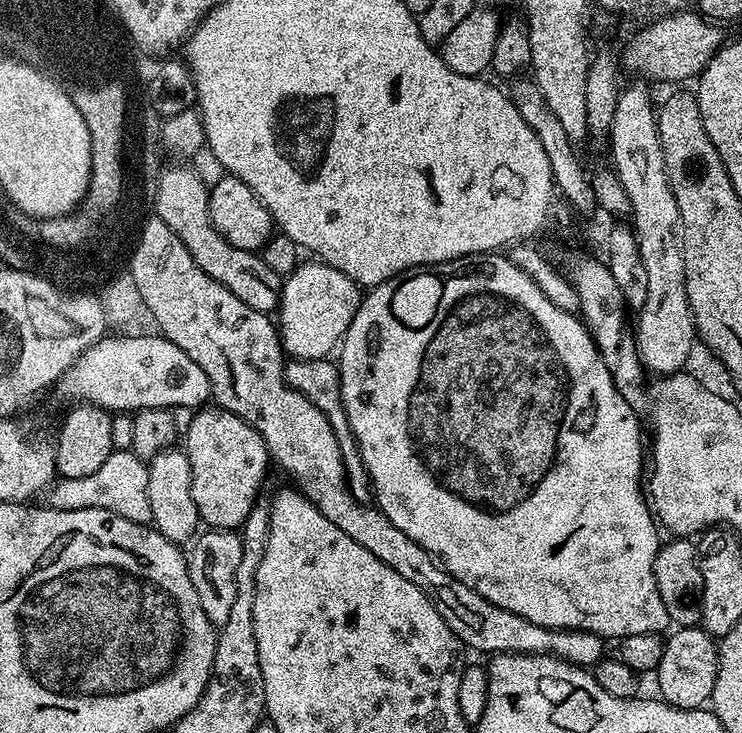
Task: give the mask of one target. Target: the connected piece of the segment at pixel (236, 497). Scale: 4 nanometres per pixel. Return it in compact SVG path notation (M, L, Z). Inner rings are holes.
M205 406L193 415L188 431L183 433L182 450L190 462L194 506L198 506L201 521L208 528L239 529L257 504L259 496L256 495L270 469L262 434L238 418L238 414L230 414L225 408Z

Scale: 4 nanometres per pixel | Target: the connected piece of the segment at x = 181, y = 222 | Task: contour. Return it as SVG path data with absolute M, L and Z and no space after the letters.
M191 167L167 168L159 173L159 180L156 182L155 219L166 222L166 226L170 226L174 234L178 234L186 250L190 250L194 262L198 262L200 269L210 274L214 282L222 282L222 286L226 286L230 294L242 298L242 302L246 302L250 310L275 313L280 303L282 277L274 274L270 266L266 266L263 255L238 250L238 246L230 246L230 242L226 242L226 238L218 234L208 209L209 185L203 184Z

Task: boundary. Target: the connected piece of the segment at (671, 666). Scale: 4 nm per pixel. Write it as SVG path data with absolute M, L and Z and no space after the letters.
M703 626L677 627L675 631L664 640L661 662L654 671L656 684L660 687L659 699L665 704L671 704L674 708L704 708L712 699L714 678L718 678L718 654L720 650L717 641Z

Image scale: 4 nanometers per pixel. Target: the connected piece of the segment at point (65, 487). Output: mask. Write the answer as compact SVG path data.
M113 450L110 458L102 462L94 474L86 478L62 478L53 483L50 489L51 507L58 510L110 510L122 518L130 518L130 522L139 524L152 524L152 511L150 510L150 494L146 494L148 481L148 466L131 450L118 452Z

